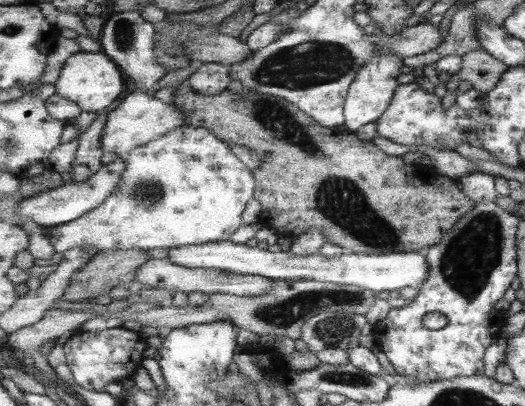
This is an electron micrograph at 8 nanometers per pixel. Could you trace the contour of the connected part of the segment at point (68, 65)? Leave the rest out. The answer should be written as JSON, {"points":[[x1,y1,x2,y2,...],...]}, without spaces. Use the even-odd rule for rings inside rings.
{"points":[[102,50,99,52,79,51,66,59,59,78,56,80,57,93,74,103,82,111,100,113,114,107,127,93,129,82,121,67]]}

